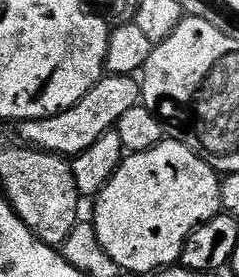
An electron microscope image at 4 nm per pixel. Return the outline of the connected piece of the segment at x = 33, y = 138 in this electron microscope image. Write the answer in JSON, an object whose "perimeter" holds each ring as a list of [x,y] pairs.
{"perimeter":[[[104,75],[73,107],[52,117],[18,122],[19,137],[23,140],[20,142],[29,149],[74,159],[81,151],[93,147],[93,143],[97,143],[101,135],[112,132],[118,126],[121,115],[125,115],[129,107],[140,104],[140,101],[141,85],[135,77]]]}

